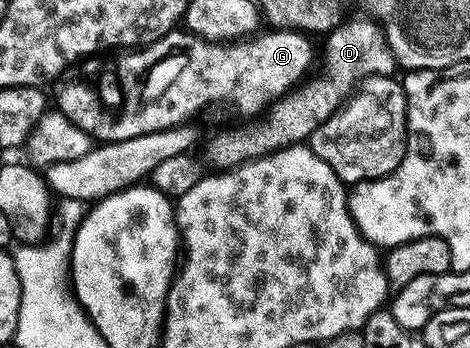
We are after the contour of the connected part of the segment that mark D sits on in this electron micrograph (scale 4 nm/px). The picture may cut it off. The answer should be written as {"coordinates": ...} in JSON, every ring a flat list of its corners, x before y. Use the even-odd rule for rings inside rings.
{"coordinates":[[362,18,344,20,328,32,321,53,321,74,310,76,293,87,282,98,275,100,260,117,254,118,257,120,215,134,208,141,202,158,207,158,215,166,212,168,230,169,271,155,281,148,300,146,310,140,312,133,339,109,360,81,372,75,392,76,397,64,386,45,382,27,370,18]]}

